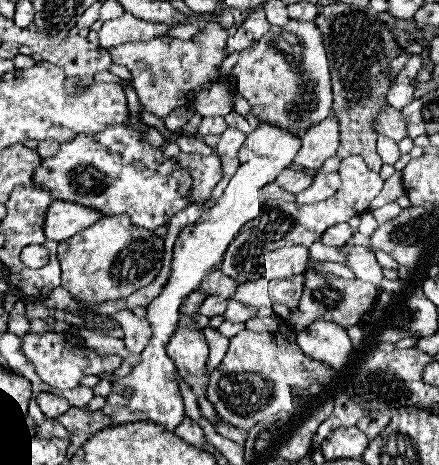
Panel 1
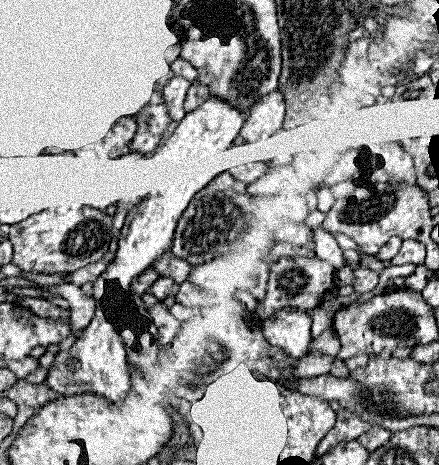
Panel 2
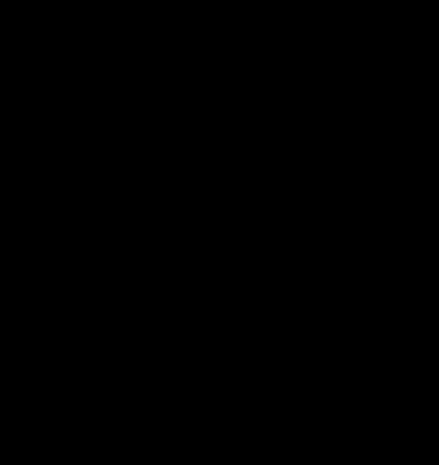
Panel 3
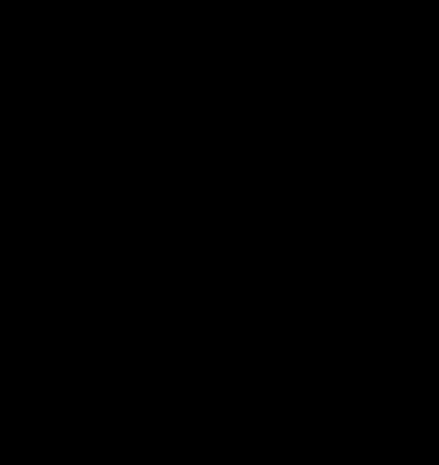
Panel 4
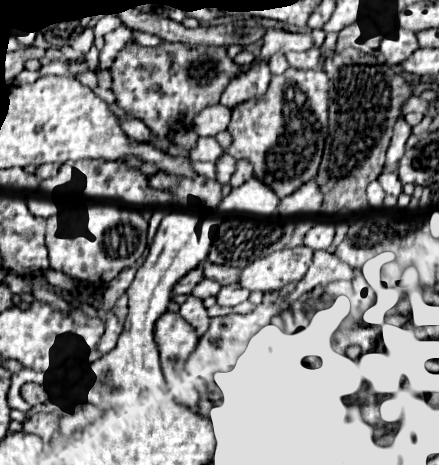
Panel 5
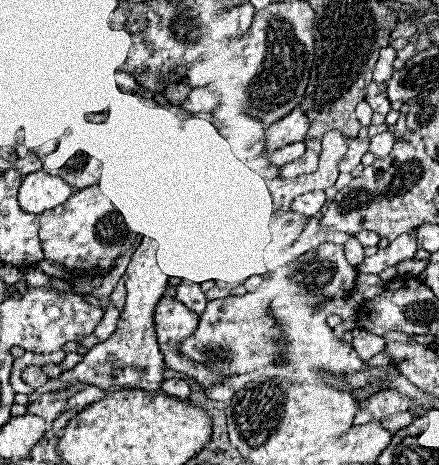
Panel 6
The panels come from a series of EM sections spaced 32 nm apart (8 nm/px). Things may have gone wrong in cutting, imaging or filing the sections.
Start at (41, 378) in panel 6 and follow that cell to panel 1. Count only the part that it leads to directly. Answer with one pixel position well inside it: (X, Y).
(54, 407)

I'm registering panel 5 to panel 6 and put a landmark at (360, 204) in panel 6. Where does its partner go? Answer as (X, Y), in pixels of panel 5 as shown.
(371, 240)

